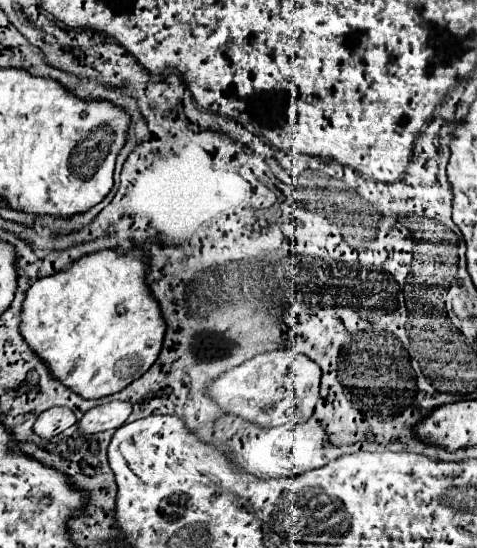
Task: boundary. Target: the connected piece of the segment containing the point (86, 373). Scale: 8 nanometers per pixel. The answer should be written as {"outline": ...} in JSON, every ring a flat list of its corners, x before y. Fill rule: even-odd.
{"outline":[[130,246,130,250,104,248,74,260,66,270,34,280,26,292,20,334,50,366,50,372,58,376,64,386,72,386,82,398,102,398,126,388,132,380,140,378,160,354,166,322,162,320,158,300,154,300,154,296,150,296,152,292,146,288,146,262,148,256,138,246],[124,360,138,360,140,366,122,368]]}

